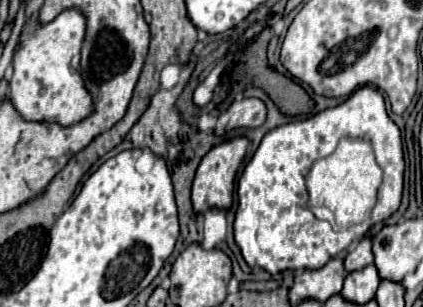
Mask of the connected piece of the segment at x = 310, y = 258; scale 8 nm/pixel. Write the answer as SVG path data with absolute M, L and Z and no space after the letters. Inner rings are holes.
M369 86L353 92L343 104L323 110L311 118L283 124L267 132L245 166L239 182L237 196L239 208L235 216L235 242L249 266L259 266L269 274L283 270L319 270L329 258L345 250L359 234L361 228L333 230L329 222L317 220L311 210L305 210L307 188L305 176L317 158L329 156L341 138L369 138L383 168L383 184L379 186L377 204L371 210L369 222L379 224L397 212L403 196L403 148L397 124L387 116L383 96Z

